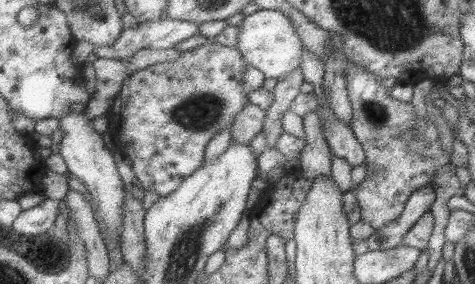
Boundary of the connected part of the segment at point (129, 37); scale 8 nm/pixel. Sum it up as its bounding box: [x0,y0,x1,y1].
[92,18,198,60]

